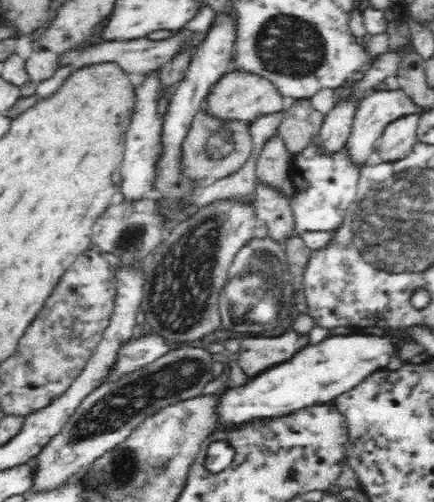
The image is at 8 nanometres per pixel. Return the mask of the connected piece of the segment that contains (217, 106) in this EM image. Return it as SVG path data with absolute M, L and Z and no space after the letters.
M243 69L227 72L213 86L206 97L207 110L219 119L239 119L253 122L259 117L282 112L284 95L271 79Z

